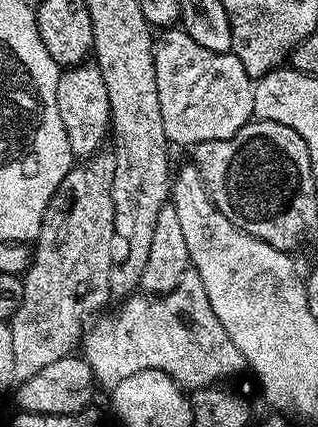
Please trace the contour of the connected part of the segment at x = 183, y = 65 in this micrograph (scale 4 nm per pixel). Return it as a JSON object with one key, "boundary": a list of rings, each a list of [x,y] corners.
{"boundary":[[[176,26],[166,29],[162,33],[163,36],[158,37],[157,43],[154,45],[155,49],[155,73],[157,74],[157,98],[161,102],[161,122],[163,129],[167,135],[168,141],[172,145],[175,144],[191,144],[190,146],[198,146],[200,144],[208,144],[214,140],[224,140],[233,134],[237,134],[237,130],[241,130],[241,126],[245,126],[251,121],[255,115],[253,110],[253,98],[255,97],[255,85],[253,78],[249,74],[245,74],[245,66],[241,66],[241,58],[237,58],[235,53],[229,52],[214,52],[207,50],[205,46],[201,46],[198,42],[193,42],[193,38],[189,38],[189,34],[183,31],[182,27]]]}

